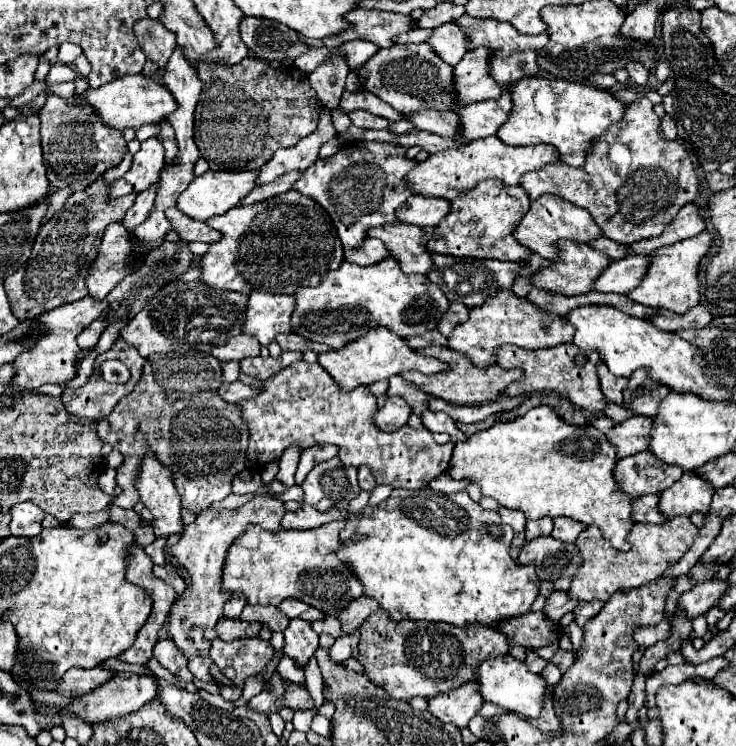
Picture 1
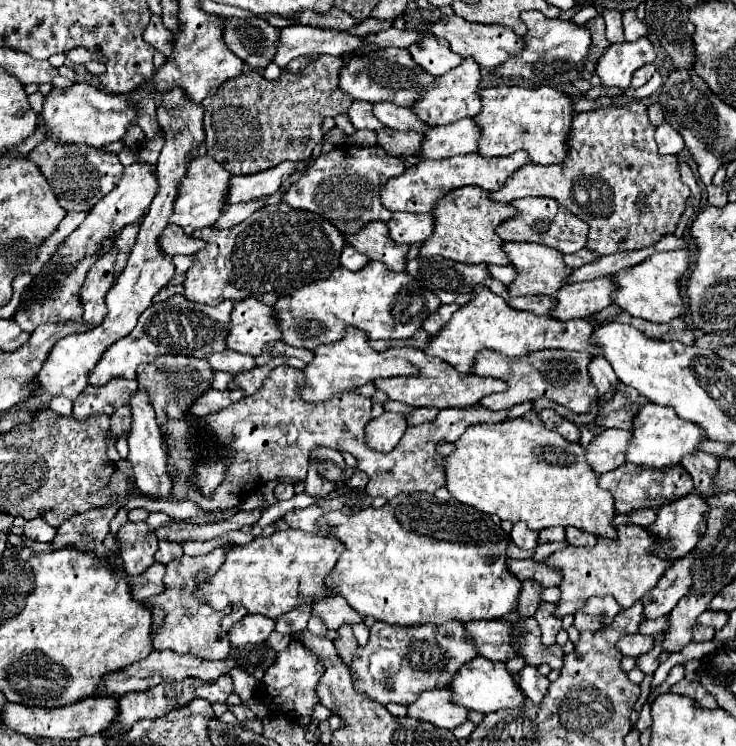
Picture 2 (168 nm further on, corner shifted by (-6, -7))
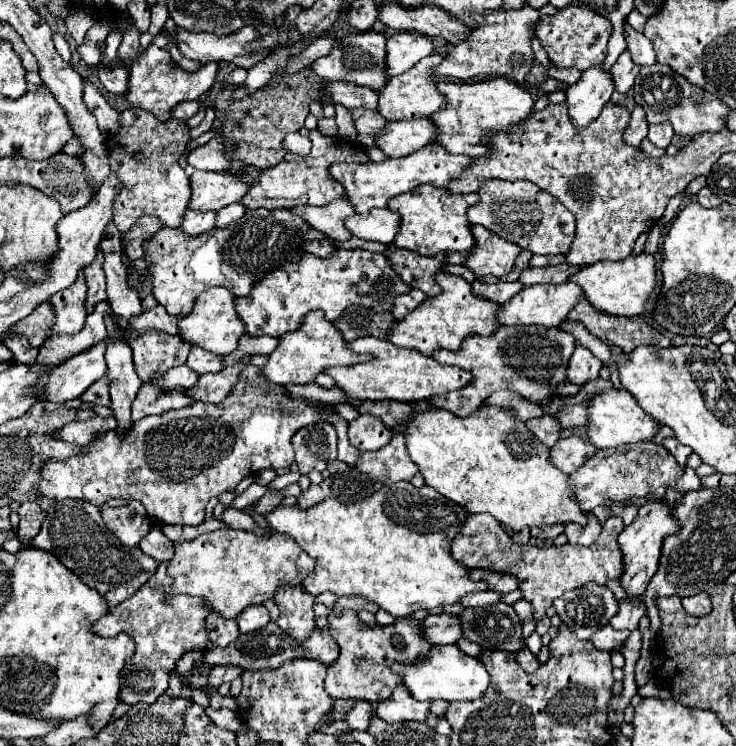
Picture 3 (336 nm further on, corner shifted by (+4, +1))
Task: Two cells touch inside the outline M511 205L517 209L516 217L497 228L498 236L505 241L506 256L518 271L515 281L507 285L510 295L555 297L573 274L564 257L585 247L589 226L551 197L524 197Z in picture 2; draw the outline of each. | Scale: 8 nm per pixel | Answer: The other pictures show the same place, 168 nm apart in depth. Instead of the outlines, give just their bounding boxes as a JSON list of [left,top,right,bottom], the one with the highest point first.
[[497,197,589,256],[503,242,573,297]]

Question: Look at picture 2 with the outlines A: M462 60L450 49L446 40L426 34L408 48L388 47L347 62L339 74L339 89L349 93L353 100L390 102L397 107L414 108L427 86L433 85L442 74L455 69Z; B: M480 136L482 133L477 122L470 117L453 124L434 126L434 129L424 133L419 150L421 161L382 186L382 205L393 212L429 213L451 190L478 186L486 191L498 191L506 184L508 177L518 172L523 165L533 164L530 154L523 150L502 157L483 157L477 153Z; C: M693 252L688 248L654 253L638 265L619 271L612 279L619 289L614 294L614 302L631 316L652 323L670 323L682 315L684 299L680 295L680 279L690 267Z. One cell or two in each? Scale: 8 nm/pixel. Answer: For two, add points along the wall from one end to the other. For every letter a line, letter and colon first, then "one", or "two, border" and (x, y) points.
A: two, border (408, 48), (409, 55), (413, 60), (436, 78)
B: two, border (476, 151), (473, 150), (446, 158), (422, 158)
C: one

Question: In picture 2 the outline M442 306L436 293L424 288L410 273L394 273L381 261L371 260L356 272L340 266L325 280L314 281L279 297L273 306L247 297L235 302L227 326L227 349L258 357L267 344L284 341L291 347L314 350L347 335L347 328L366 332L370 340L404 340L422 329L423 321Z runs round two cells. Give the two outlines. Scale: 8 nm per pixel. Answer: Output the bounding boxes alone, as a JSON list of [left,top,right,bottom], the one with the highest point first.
[[274,260,442,350],[227,297,282,357]]

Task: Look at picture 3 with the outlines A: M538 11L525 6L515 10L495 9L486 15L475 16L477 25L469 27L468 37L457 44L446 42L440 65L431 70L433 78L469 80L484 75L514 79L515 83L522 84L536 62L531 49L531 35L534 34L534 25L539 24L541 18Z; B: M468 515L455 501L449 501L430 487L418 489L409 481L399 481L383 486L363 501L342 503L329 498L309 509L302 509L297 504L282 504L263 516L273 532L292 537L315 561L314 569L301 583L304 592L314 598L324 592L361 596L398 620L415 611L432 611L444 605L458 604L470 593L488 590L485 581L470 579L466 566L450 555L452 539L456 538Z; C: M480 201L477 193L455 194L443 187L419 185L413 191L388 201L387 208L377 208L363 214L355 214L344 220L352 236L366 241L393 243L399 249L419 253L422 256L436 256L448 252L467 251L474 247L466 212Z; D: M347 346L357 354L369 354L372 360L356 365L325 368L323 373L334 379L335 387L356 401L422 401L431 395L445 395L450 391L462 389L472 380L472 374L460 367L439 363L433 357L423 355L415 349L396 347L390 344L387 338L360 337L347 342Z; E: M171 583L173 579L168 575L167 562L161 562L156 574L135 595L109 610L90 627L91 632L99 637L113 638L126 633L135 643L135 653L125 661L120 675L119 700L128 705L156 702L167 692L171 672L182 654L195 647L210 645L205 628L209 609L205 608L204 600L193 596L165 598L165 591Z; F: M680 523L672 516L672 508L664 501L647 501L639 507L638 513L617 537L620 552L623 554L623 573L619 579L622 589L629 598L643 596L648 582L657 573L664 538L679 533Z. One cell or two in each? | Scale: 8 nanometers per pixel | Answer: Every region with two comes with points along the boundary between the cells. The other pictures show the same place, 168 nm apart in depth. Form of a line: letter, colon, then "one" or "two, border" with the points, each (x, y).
A: one
B: one
C: two, border (387, 208), (393, 210), (399, 217), (399, 226), (393, 237), (393, 242)
D: one
E: one
F: one

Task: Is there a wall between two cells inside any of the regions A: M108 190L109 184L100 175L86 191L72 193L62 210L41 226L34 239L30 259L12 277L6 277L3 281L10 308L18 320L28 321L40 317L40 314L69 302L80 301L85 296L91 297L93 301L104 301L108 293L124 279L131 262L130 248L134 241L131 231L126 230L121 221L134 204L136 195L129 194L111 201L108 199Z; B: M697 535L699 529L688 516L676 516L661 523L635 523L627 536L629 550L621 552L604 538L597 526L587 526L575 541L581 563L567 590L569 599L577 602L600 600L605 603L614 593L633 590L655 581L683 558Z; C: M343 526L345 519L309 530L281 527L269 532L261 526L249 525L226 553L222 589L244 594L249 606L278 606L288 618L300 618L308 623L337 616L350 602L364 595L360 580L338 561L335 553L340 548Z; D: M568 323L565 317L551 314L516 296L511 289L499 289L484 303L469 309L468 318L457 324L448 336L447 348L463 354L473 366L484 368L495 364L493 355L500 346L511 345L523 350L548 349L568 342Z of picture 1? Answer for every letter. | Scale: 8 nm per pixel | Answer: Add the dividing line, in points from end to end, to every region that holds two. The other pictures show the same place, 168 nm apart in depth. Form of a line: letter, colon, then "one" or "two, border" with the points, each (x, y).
A: two, border (120, 222), (113, 222), (106, 227), (96, 254), (88, 266), (84, 285), (89, 295)
B: one
C: two, border (277, 605), (288, 597), (294, 597), (317, 607), (327, 615)
D: one

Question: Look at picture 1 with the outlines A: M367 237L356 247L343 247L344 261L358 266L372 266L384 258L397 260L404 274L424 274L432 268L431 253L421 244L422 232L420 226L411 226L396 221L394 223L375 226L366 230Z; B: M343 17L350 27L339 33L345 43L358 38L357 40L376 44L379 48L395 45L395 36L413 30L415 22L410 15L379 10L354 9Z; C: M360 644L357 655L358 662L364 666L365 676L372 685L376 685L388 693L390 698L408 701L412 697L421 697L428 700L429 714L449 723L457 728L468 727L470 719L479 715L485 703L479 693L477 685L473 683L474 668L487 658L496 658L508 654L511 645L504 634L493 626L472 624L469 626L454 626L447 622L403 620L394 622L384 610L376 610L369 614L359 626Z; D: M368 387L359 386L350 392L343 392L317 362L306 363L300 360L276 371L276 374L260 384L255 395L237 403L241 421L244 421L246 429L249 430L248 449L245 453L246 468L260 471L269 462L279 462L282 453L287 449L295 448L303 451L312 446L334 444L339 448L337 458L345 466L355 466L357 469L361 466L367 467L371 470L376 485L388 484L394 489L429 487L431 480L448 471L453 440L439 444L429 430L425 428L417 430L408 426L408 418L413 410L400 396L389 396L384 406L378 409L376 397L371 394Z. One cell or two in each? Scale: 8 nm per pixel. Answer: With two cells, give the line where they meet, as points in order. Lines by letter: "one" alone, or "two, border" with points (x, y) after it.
A: two, border (367, 237), (377, 237), (383, 243), (390, 256)
B: one
C: two, border (472, 681), (465, 681), (459, 686), (441, 690), (426, 698)
D: two, border (377, 408), (372, 418), (377, 428), (390, 432), (406, 425)

